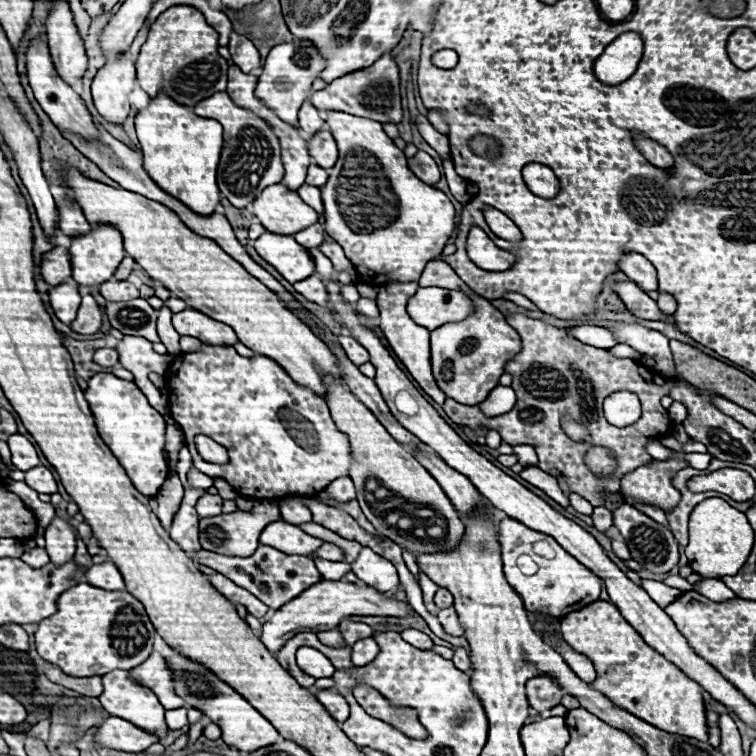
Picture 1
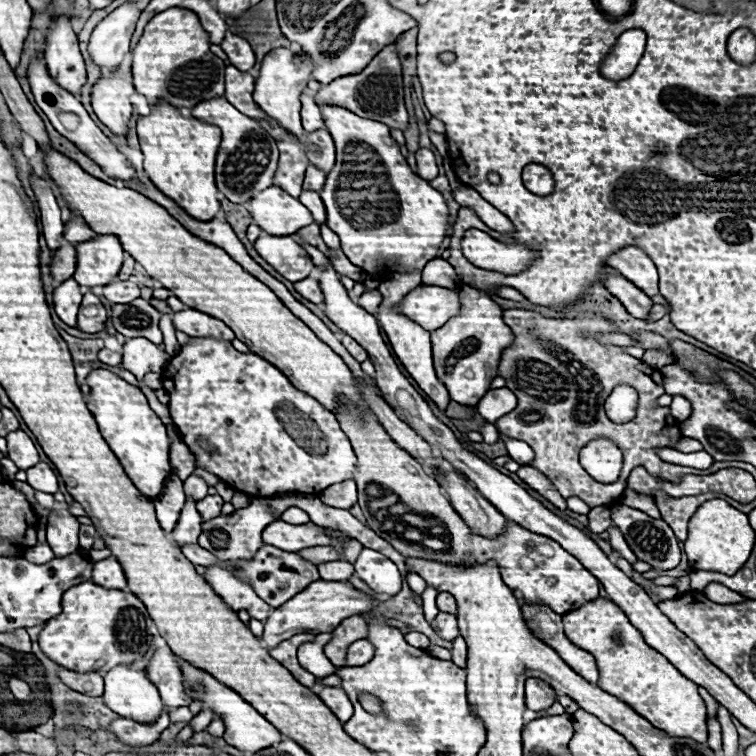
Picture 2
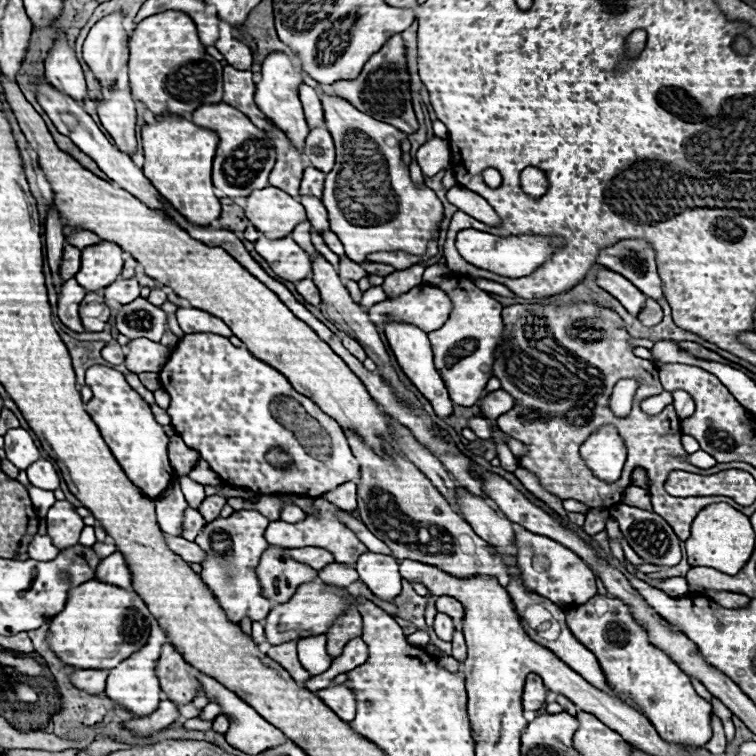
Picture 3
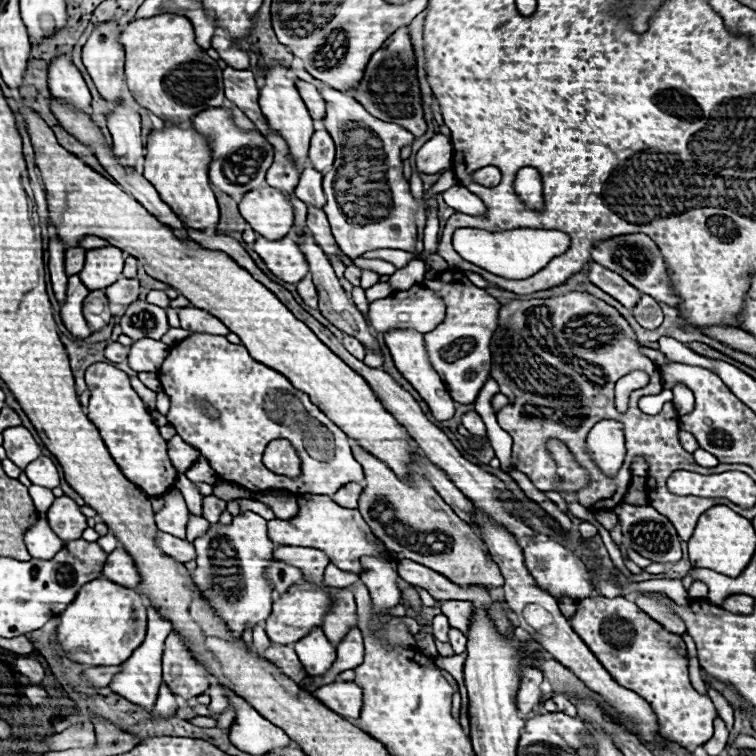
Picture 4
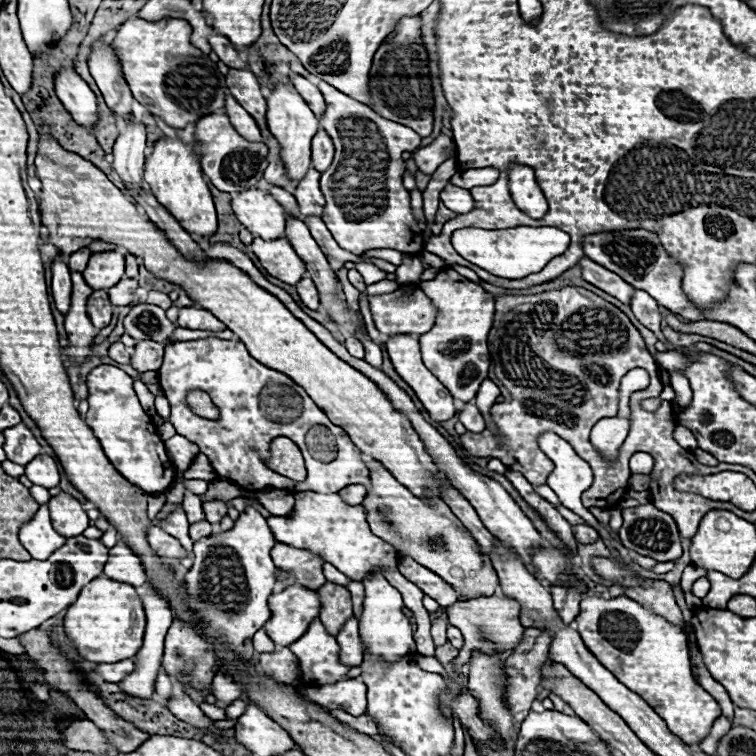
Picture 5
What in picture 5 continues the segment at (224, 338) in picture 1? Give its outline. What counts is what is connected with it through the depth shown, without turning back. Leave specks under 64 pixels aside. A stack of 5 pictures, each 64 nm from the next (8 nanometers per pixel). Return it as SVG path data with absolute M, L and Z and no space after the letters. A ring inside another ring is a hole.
M196 306L180 308L178 324L188 330L208 330L208 332L222 332L226 328L226 324L220 324L220 320L216 320L216 316L212 316L208 310Z

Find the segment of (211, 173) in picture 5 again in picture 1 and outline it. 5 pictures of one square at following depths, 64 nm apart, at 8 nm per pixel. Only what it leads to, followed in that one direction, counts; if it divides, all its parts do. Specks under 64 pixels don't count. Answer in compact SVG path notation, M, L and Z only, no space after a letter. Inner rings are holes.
M216 92L214 96L200 100L194 106L194 112L200 116L212 116L224 126L224 150L218 164L218 188L232 206L246 208L268 184L278 184L282 180L284 166L280 160L280 140L266 120L234 104L228 92Z

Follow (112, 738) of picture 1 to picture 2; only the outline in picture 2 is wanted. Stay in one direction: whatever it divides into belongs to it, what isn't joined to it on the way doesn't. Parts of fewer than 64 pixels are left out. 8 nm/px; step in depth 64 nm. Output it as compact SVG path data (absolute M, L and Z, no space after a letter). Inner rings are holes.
M164 706L164 712L160 716L160 720L156 724L136 724L132 720L126 720L126 718L116 718L112 720L112 724L108 726L108 730L122 742L122 744L128 744L128 746L134 746L134 748L140 748L140 746L148 746L148 744L154 744L162 730L168 728L170 724L170 718L168 718L168 708Z

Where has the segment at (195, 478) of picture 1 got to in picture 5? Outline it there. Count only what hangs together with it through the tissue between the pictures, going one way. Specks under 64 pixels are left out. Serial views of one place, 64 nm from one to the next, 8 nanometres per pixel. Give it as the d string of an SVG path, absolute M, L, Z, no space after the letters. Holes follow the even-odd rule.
M188 488L184 490L184 502L182 502L182 506L184 506L186 516L188 516L190 522L198 522L198 520L204 518L204 512L202 512L202 500L200 500L194 492L190 492Z

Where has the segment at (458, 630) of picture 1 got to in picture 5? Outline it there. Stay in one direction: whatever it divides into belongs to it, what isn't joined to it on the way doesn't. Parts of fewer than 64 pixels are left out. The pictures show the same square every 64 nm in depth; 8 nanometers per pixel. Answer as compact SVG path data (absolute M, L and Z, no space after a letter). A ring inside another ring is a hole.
M436 618L432 622L432 638L434 638L434 644L436 646L442 646L448 642L446 638L446 628L448 628L448 622L444 618Z

